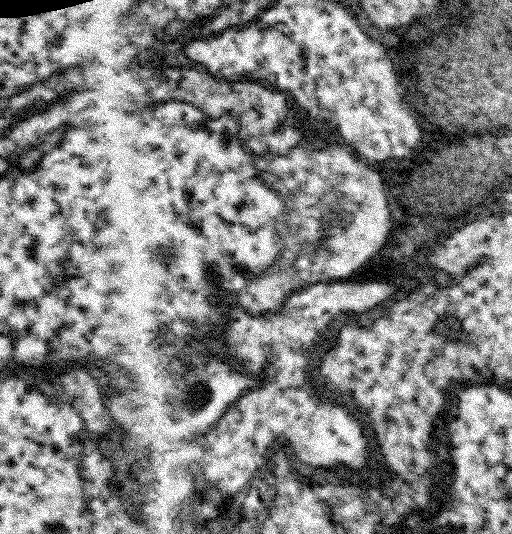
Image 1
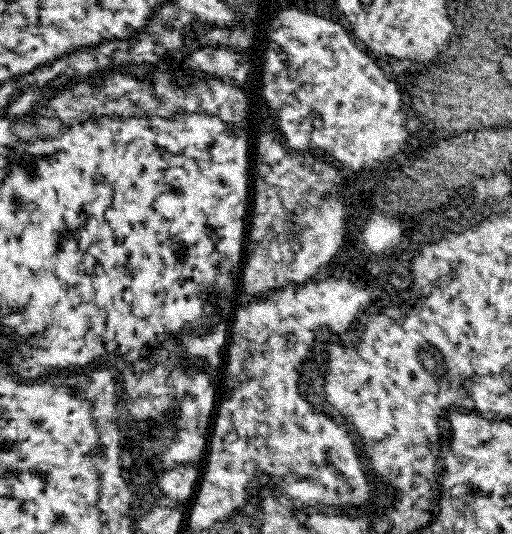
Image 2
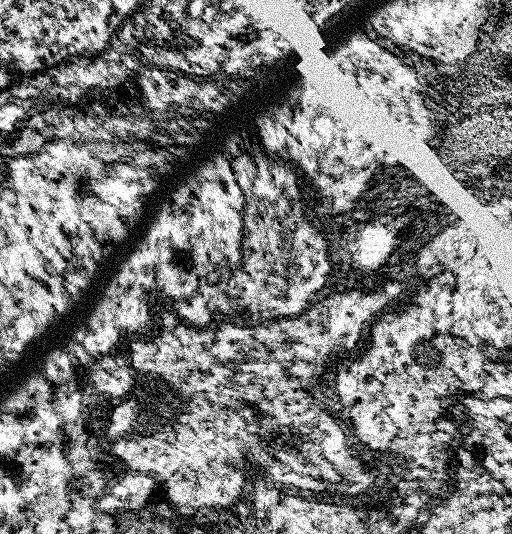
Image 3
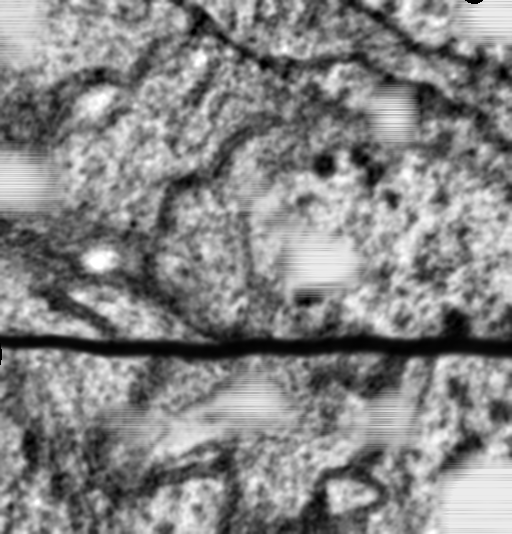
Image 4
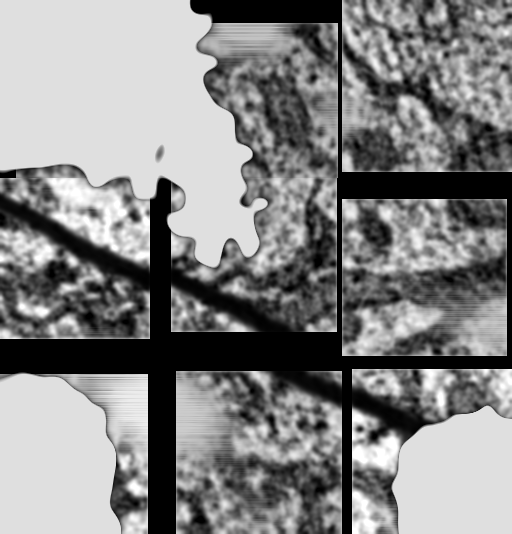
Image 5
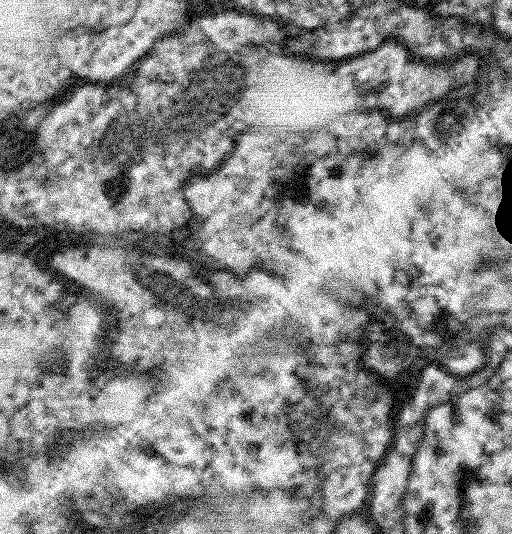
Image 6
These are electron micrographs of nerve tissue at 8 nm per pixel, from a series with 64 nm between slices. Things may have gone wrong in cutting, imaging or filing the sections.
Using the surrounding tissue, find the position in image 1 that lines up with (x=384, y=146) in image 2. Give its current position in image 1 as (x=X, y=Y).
(x=411, y=144)

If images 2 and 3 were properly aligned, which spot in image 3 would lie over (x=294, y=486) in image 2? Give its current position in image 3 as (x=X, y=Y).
(x=278, y=468)

